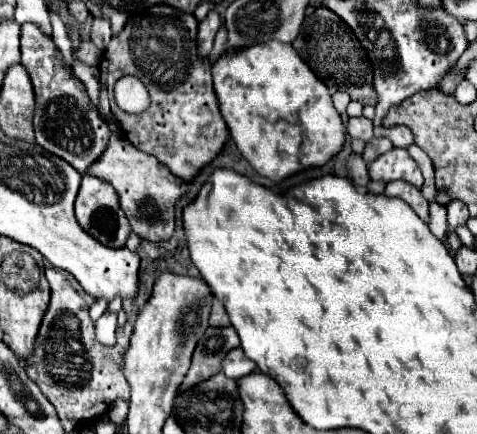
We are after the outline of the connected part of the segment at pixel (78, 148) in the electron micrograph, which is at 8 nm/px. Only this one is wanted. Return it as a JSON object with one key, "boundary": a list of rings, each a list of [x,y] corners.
{"boundary":[[[37,24],[21,26],[21,64],[31,76],[35,88],[35,140],[45,150],[53,152],[67,160],[77,172],[85,172],[85,168],[101,156],[105,144],[109,140],[109,124],[101,120],[97,108],[91,106],[89,94],[83,82],[71,72],[71,68],[61,60],[61,54],[55,46],[53,36],[41,32]]]}

